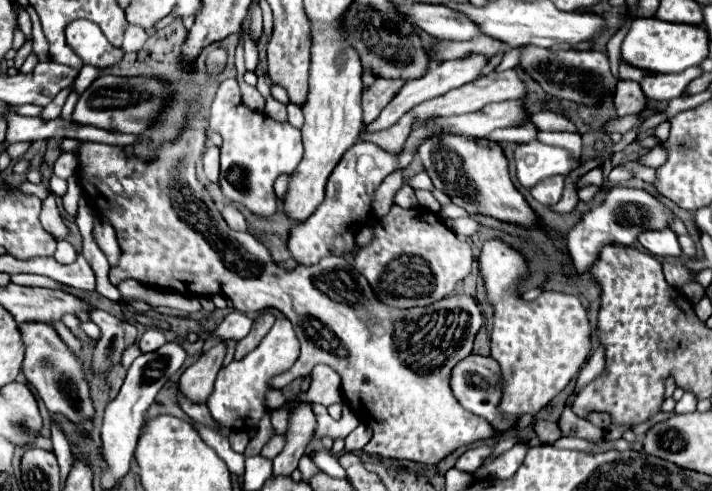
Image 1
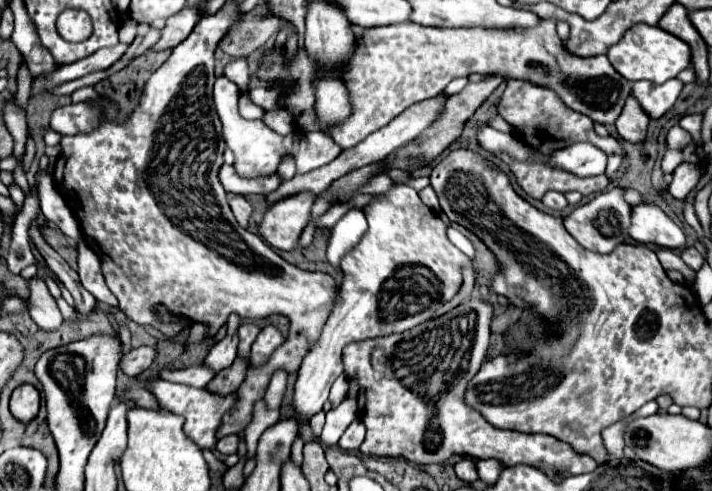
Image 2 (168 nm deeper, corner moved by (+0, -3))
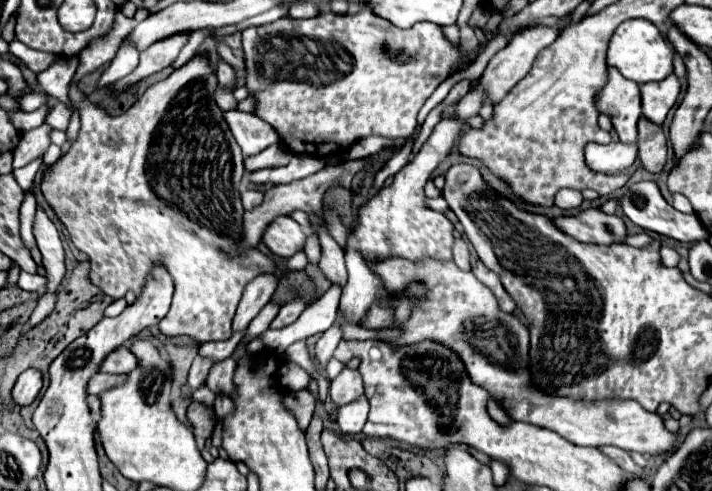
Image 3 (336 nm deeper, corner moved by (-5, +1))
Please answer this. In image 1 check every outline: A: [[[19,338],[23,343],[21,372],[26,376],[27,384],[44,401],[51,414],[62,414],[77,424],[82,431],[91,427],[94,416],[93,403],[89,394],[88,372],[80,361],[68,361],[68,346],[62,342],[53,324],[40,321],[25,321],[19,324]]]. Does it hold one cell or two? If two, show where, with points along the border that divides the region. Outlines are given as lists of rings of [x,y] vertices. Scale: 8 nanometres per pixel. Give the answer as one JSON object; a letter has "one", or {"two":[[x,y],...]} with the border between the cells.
{"A":"one"}

